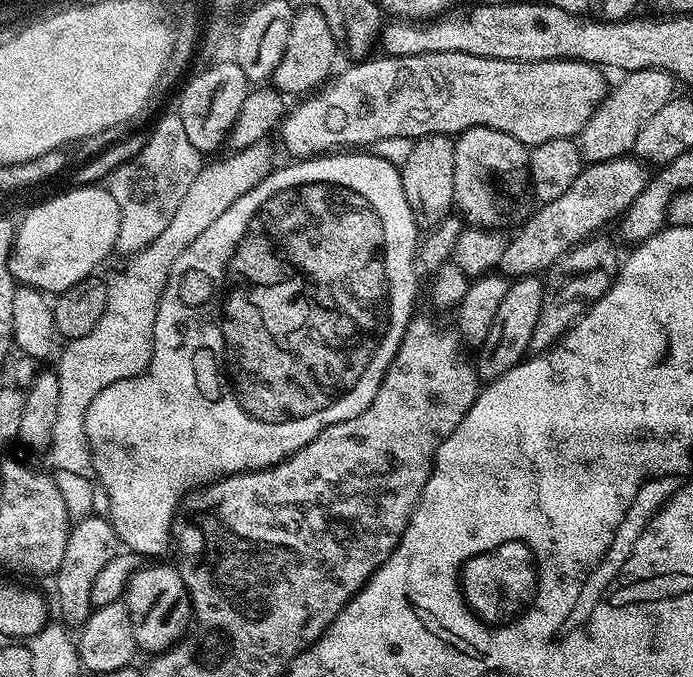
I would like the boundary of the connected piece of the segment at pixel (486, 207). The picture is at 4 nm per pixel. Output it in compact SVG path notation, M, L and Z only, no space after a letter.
M471 128L455 137L454 143L454 204L461 208L463 219L472 226L499 230L511 220L523 221L524 195L530 192L525 144L493 128Z

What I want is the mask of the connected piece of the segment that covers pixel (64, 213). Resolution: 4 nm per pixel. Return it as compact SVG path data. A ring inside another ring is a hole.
M107 187L100 188L72 188L65 196L52 196L49 200L44 200L41 204L36 204L24 216L24 221L19 221L15 229L15 240L12 244L11 269L17 281L23 282L30 287L38 288L45 294L59 294L73 288L79 280L87 280L93 275L92 272L108 255L112 256L114 252L115 239L118 238L119 210L116 208L114 197L107 190Z

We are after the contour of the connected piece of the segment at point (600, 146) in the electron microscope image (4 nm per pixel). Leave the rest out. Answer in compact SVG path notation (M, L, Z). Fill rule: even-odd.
M643 68L637 72L627 73L620 85L613 87L604 101L594 110L594 114L578 137L580 155L585 161L613 160L618 156L631 153L636 146L638 130L662 110L662 106L673 99L672 84L674 77L671 72L660 68Z

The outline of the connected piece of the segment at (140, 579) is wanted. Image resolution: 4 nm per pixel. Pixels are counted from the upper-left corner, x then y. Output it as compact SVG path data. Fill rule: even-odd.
M156 564L153 568L142 566L133 572L126 587L126 603L132 614L134 642L141 653L167 652L185 635L183 632L192 620L192 600L188 597L188 588L179 570L168 564Z

